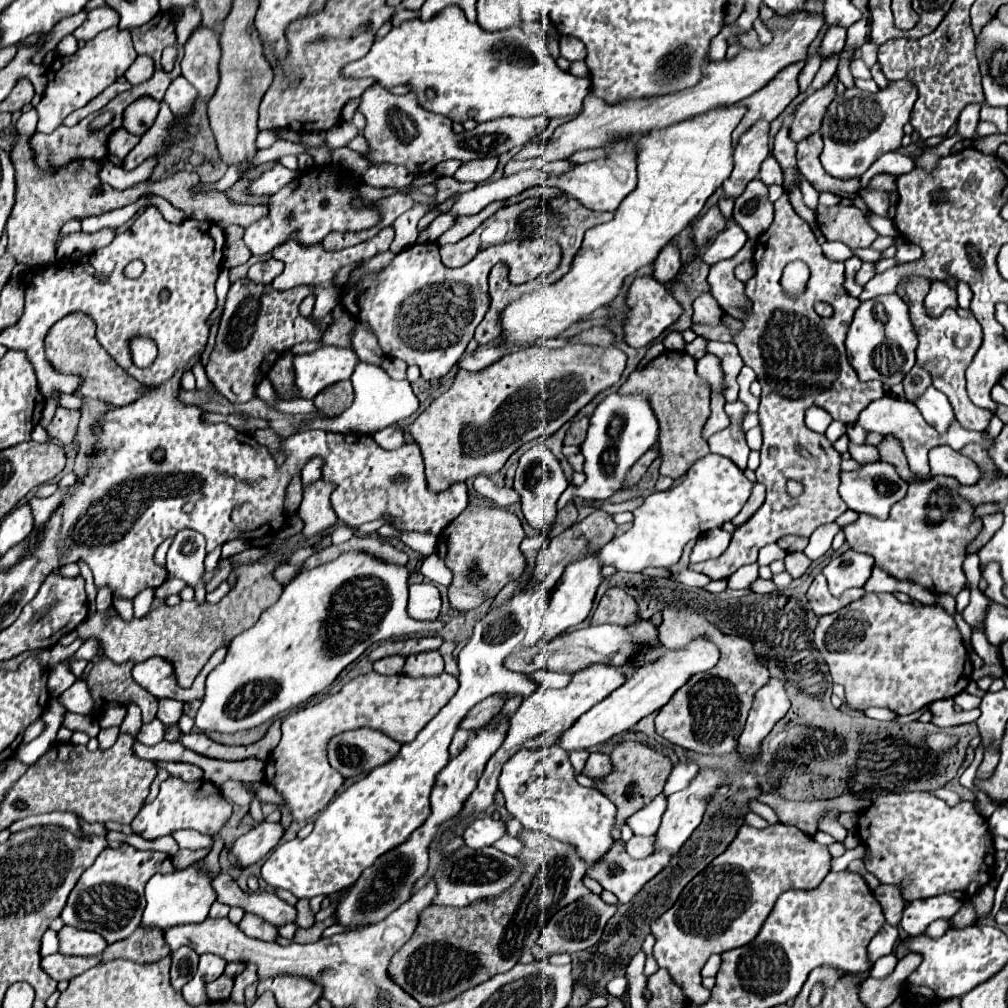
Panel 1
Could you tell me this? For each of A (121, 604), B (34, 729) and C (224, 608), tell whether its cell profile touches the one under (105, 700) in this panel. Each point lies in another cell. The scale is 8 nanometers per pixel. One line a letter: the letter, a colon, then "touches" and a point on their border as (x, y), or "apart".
A: apart
B: apart
C: touches (112, 660)

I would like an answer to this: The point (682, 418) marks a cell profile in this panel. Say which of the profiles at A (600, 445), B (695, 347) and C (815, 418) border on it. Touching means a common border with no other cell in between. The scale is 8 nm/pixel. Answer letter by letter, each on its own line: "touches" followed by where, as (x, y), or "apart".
A: touches (650, 405)
B: touches (690, 355)
C: apart

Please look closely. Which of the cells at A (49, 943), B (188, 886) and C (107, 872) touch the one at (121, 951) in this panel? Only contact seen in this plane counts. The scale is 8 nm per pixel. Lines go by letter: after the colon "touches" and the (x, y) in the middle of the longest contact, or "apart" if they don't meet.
A: apart
B: touches (152, 927)
C: touches (124, 938)

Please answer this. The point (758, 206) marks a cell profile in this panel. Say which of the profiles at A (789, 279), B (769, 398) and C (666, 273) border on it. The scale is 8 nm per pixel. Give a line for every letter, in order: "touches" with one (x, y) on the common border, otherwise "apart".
A: apart
B: touches (770, 224)
C: apart

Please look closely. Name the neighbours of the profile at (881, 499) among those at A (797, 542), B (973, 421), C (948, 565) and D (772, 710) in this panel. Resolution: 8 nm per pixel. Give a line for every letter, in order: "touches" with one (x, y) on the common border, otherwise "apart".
A: apart
B: apart
C: touches (889, 509)
D: apart

